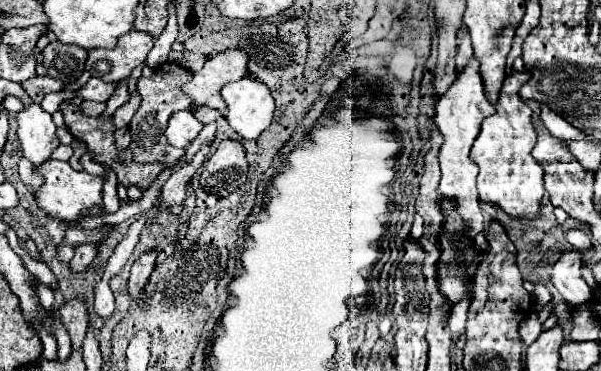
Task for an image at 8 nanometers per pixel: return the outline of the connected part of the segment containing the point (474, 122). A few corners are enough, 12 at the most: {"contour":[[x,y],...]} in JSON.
{"contour":[[471,56],[439,98],[439,194],[457,200],[469,238],[483,230],[471,160],[495,112]]}

